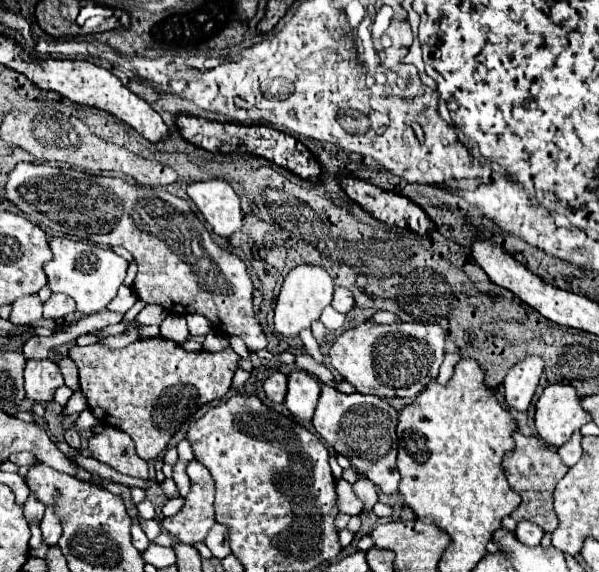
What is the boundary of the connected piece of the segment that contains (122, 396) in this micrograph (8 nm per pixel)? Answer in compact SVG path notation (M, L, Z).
M161 336L137 340L121 350L111 350L103 344L83 346L83 348L73 346L69 350L69 358L79 368L81 390L87 398L87 404L89 404L89 410L93 412L93 416L101 424L115 426L115 428L123 430L125 434L129 434L131 440L135 442L135 450L137 450L139 458L143 458L143 460L155 460L159 454L163 454L171 436L185 422L189 422L189 418L197 412L197 408L201 408L213 400L221 400L229 392L233 374L241 362L241 356L237 356L231 350L231 346L223 348L219 352L207 352L207 350L187 352L173 340L167 340Z

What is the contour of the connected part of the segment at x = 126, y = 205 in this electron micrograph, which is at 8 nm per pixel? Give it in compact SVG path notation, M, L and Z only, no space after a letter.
M21 162L9 174L7 200L13 202L21 212L33 218L41 228L49 228L57 234L69 238L81 238L99 246L123 246L127 248L137 266L137 278L133 288L141 300L147 304L159 304L171 314L201 314L213 322L213 328L225 332L227 336L241 336L245 344L257 352L267 346L267 336L261 322L255 318L253 310L253 282L247 274L245 262L231 250L221 248L211 234L205 230L203 222L195 216L191 206L167 192L165 188L147 188L131 184L123 178L105 178L79 172L73 168L55 168L47 164L27 164Z

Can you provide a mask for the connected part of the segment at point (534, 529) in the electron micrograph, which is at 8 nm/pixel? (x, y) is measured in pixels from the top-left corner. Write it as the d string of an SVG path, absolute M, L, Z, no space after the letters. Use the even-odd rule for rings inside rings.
M523 520L517 524L517 530L515 530L515 536L519 538L519 542L527 544L527 546L537 546L543 538L543 530L539 530L541 526L537 526L535 522L529 522L529 520Z

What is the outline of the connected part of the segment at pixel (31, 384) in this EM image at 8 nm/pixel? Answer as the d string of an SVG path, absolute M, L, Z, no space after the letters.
M45 358L45 360L27 360L25 368L25 396L33 402L51 402L55 390L63 386L63 376L59 366Z

